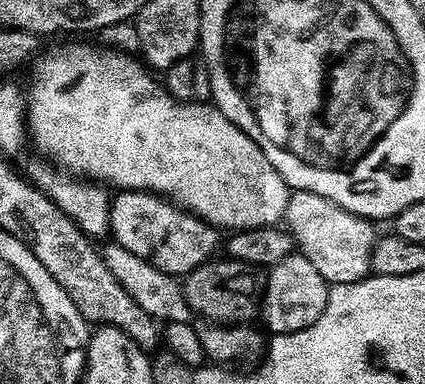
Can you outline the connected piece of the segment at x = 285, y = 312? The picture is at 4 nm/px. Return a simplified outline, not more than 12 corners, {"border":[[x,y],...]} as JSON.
{"border":[[295,250],[265,273],[271,333],[312,326],[331,285]]}

